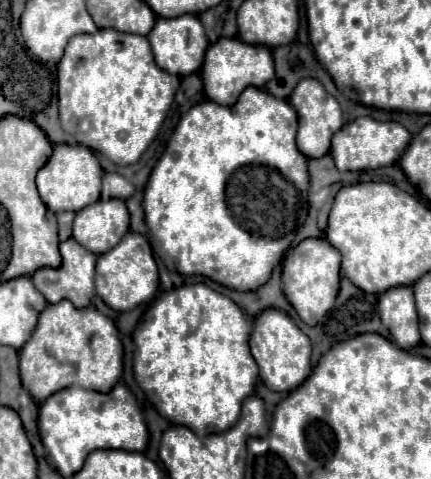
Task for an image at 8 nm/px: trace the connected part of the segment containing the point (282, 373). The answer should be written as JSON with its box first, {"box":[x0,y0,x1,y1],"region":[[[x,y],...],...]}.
{"box":[249,308,311,392],"region":[[[267,308],[257,316],[253,334],[249,338],[249,348],[259,366],[263,384],[273,392],[295,390],[311,374],[311,340],[283,310]]]}

